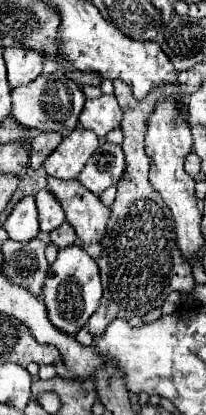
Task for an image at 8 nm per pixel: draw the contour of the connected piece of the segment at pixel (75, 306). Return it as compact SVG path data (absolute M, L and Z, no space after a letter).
M77 244L69 248L61 248L57 254L57 260L51 264L53 278L45 280L43 288L43 302L49 312L49 320L63 332L75 334L89 316L97 310L97 304L101 300L101 276L99 276L99 266L93 262L93 258Z

